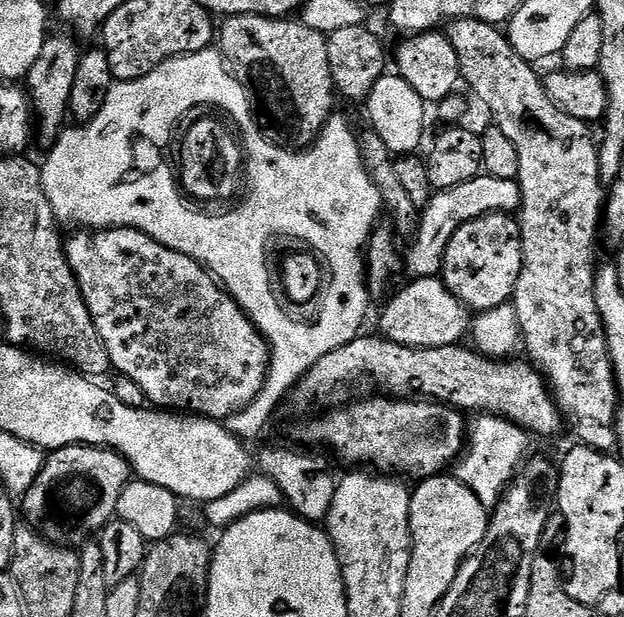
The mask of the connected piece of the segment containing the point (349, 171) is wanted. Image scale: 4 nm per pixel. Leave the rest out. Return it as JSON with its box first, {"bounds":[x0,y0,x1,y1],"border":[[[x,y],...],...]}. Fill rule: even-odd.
{"bounds":[40,47,382,442],"border":[[[210,47],[210,48],[203,48],[203,49],[202,49],[202,50],[201,50],[201,52],[195,52],[195,53],[194,53],[194,54],[186,54],[186,55],[185,55],[185,56],[176,56],[176,57],[175,57],[175,58],[173,58],[173,60],[167,60],[167,61],[166,61],[166,62],[162,62],[162,66],[158,66],[158,67],[157,67],[157,68],[155,68],[155,70],[153,70],[153,72],[151,72],[151,73],[150,73],[150,74],[146,74],[146,75],[145,75],[145,76],[143,76],[143,77],[142,77],[142,78],[138,78],[138,79],[137,79],[137,80],[122,80],[122,81],[119,81],[119,82],[116,82],[116,83],[113,83],[113,86],[112,86],[112,89],[111,89],[111,90],[110,90],[110,94],[106,94],[106,102],[102,102],[102,110],[98,110],[98,114],[97,114],[97,115],[96,115],[96,116],[95,116],[95,118],[94,118],[94,119],[93,119],[93,120],[89,120],[89,121],[87,121],[87,122],[84,122],[84,123],[81,123],[81,124],[80,124],[80,125],[79,125],[79,126],[68,126],[68,127],[65,127],[65,129],[64,129],[64,131],[63,131],[63,132],[61,132],[61,134],[60,134],[60,136],[59,136],[59,137],[58,137],[58,138],[57,138],[57,140],[56,140],[56,142],[55,142],[55,144],[53,144],[53,145],[52,145],[52,147],[51,147],[51,148],[49,148],[49,149],[47,149],[47,152],[46,152],[46,155],[45,155],[45,156],[48,156],[48,157],[46,157],[46,158],[45,158],[45,160],[44,160],[44,164],[43,164],[43,163],[42,163],[42,167],[41,167],[41,168],[40,168],[40,181],[41,181],[41,182],[42,182],[42,186],[43,186],[43,187],[44,187],[44,193],[45,193],[45,194],[46,194],[46,198],[47,198],[47,199],[48,199],[48,201],[49,201],[49,202],[50,202],[50,206],[51,206],[51,207],[52,207],[52,212],[53,212],[53,214],[54,214],[54,215],[56,215],[56,219],[57,219],[57,221],[59,221],[59,223],[60,223],[60,224],[61,224],[61,225],[64,225],[64,224],[76,224],[76,225],[72,225],[72,226],[79,226],[79,227],[80,227],[80,228],[81,228],[81,229],[84,229],[84,230],[99,230],[99,229],[101,229],[101,228],[133,228],[133,229],[134,229],[134,230],[138,230],[138,231],[139,231],[139,232],[141,232],[141,233],[142,233],[142,234],[146,234],[146,235],[147,235],[147,236],[149,236],[149,237],[150,237],[150,238],[154,238],[154,239],[155,239],[155,240],[157,240],[157,242],[159,242],[159,244],[161,244],[161,245],[162,245],[162,246],[166,246],[166,247],[167,247],[167,248],[169,248],[169,249],[170,249],[170,250],[178,250],[178,254],[186,254],[186,255],[187,255],[187,256],[189,256],[189,257],[190,257],[190,258],[194,258],[194,259],[195,259],[195,260],[197,260],[197,261],[198,261],[198,263],[200,263],[200,264],[201,264],[201,265],[202,265],[202,266],[203,266],[203,268],[207,268],[207,269],[208,269],[208,271],[209,271],[209,272],[211,272],[211,273],[212,273],[212,275],[213,275],[213,276],[215,276],[215,277],[216,277],[216,279],[217,279],[217,280],[219,280],[219,281],[220,281],[220,283],[221,283],[221,285],[222,285],[222,287],[223,287],[223,288],[224,288],[224,289],[226,289],[226,290],[227,290],[227,292],[229,292],[229,293],[230,293],[230,295],[231,295],[231,296],[232,296],[232,297],[234,297],[234,298],[235,298],[235,300],[236,300],[236,301],[237,301],[237,302],[238,302],[238,306],[239,306],[239,307],[240,307],[240,308],[241,308],[241,310],[243,310],[243,311],[244,311],[244,312],[245,312],[245,313],[246,313],[246,314],[247,314],[247,316],[249,316],[249,318],[250,318],[250,319],[252,319],[252,324],[253,324],[253,325],[254,325],[254,327],[256,327],[256,328],[259,328],[259,329],[260,329],[260,333],[262,333],[262,335],[263,335],[263,336],[264,336],[264,338],[265,338],[265,340],[267,340],[267,341],[268,341],[268,347],[269,347],[269,349],[270,349],[270,359],[269,359],[269,362],[268,362],[268,380],[267,380],[267,381],[266,381],[266,383],[264,383],[264,385],[263,385],[263,386],[262,386],[262,390],[261,390],[261,391],[260,391],[260,392],[259,392],[259,393],[258,393],[258,395],[256,395],[256,396],[255,396],[255,398],[254,398],[254,399],[253,399],[253,400],[252,400],[252,401],[251,401],[251,402],[249,402],[249,404],[248,404],[248,405],[246,405],[246,406],[245,406],[245,408],[244,408],[244,409],[243,409],[243,410],[242,410],[242,411],[241,411],[241,412],[235,412],[235,413],[234,413],[234,414],[233,414],[233,416],[230,416],[230,417],[228,417],[228,419],[227,419],[227,421],[226,421],[226,427],[227,427],[227,429],[228,429],[228,432],[229,432],[229,433],[230,433],[230,434],[234,434],[234,435],[235,435],[235,436],[236,436],[236,437],[237,437],[237,438],[238,438],[238,439],[239,439],[239,440],[242,440],[242,441],[245,441],[245,442],[253,442],[253,441],[252,441],[252,440],[256,440],[256,439],[258,439],[258,438],[259,438],[259,436],[260,436],[260,435],[262,435],[262,434],[263,434],[263,432],[264,432],[264,427],[266,427],[266,426],[267,426],[267,424],[268,424],[268,423],[270,423],[270,422],[271,422],[271,420],[272,420],[272,415],[274,415],[274,414],[275,414],[275,412],[276,412],[276,407],[278,407],[278,406],[279,406],[279,404],[280,404],[280,403],[282,403],[282,402],[283,402],[283,400],[284,400],[284,399],[286,399],[286,398],[287,398],[287,396],[288,396],[288,399],[289,399],[289,396],[290,396],[290,393],[291,393],[291,392],[292,392],[292,391],[293,391],[293,389],[295,389],[295,387],[296,387],[296,385],[297,385],[297,384],[299,384],[299,382],[300,382],[300,379],[302,379],[302,378],[303,378],[303,377],[304,377],[304,376],[305,376],[305,374],[307,374],[307,373],[308,373],[308,372],[309,372],[309,370],[311,370],[311,369],[312,369],[312,367],[313,367],[313,366],[314,366],[314,362],[318,362],[318,358],[322,358],[322,357],[323,357],[323,356],[325,356],[325,355],[326,355],[326,354],[330,354],[330,353],[331,353],[331,352],[333,352],[333,351],[334,351],[334,350],[338,350],[338,346],[346,346],[346,345],[347,345],[347,344],[349,344],[349,343],[350,343],[350,342],[351,342],[351,341],[352,341],[352,340],[355,340],[355,339],[356,339],[356,337],[357,337],[357,336],[359,336],[359,335],[361,335],[361,332],[362,332],[362,328],[360,328],[360,323],[362,323],[362,322],[363,322],[363,320],[364,320],[364,315],[366,315],[366,314],[367,314],[367,312],[368,312],[368,300],[369,300],[369,301],[370,301],[370,293],[369,293],[369,290],[368,290],[368,285],[367,285],[367,283],[366,283],[366,249],[367,249],[367,247],[368,247],[368,242],[369,242],[369,240],[371,240],[371,239],[372,239],[372,234],[373,234],[373,231],[374,231],[374,229],[375,229],[375,228],[376,228],[376,227],[377,227],[377,224],[378,224],[378,221],[376,221],[376,219],[378,219],[378,218],[379,218],[379,216],[382,216],[382,205],[381,205],[381,202],[380,202],[380,195],[379,195],[379,194],[378,194],[378,186],[374,186],[374,182],[373,182],[373,181],[372,181],[372,176],[371,176],[371,174],[369,174],[369,173],[368,173],[368,172],[367,172],[367,170],[365,170],[365,169],[364,169],[364,160],[363,160],[363,158],[361,158],[361,157],[360,157],[360,141],[359,141],[359,139],[358,139],[358,136],[357,136],[357,133],[356,133],[356,132],[355,132],[355,131],[354,131],[354,132],[353,132],[353,133],[352,133],[352,128],[351,128],[351,126],[350,126],[350,125],[348,125],[348,122],[347,122],[347,120],[346,120],[346,119],[345,119],[345,118],[344,118],[344,117],[342,117],[342,116],[340,116],[340,114],[333,114],[333,115],[332,115],[332,117],[331,117],[331,118],[330,118],[330,119],[328,119],[328,122],[327,122],[327,124],[325,124],[325,126],[324,126],[324,129],[322,129],[322,131],[321,131],[321,132],[320,132],[320,137],[318,137],[318,139],[317,139],[317,140],[315,140],[315,142],[313,142],[313,144],[312,144],[312,145],[310,145],[310,147],[308,147],[308,148],[305,148],[305,149],[303,149],[303,150],[289,150],[289,149],[286,149],[286,148],[280,148],[280,147],[279,147],[279,146],[278,146],[278,145],[276,145],[276,144],[271,144],[271,142],[270,142],[270,141],[269,141],[269,140],[268,140],[268,139],[267,139],[267,138],[266,138],[266,137],[264,137],[264,133],[263,133],[263,132],[261,132],[261,130],[260,130],[260,127],[258,127],[258,126],[257,126],[257,125],[256,125],[256,122],[255,122],[255,119],[254,119],[254,117],[253,117],[253,114],[252,114],[252,107],[251,107],[251,106],[250,106],[250,102],[249,102],[249,101],[248,101],[248,91],[247,91],[247,90],[245,90],[245,88],[243,88],[243,87],[242,87],[242,85],[240,85],[240,83],[239,83],[239,82],[238,82],[238,81],[236,81],[236,80],[235,80],[235,79],[234,79],[234,77],[233,77],[233,76],[232,76],[232,73],[231,73],[231,72],[229,72],[229,71],[228,71],[228,65],[227,65],[227,64],[225,64],[225,63],[224,63],[224,57],[223,57],[223,56],[221,56],[221,55],[220,55],[220,53],[219,53],[219,51],[217,51],[217,49],[216,49],[216,48],[215,48],[215,47]],[[200,100],[216,100],[216,104],[224,104],[224,108],[228,108],[228,112],[232,112],[232,116],[236,116],[236,120],[219,120],[219,121],[218,121],[218,122],[217,122],[217,123],[216,123],[216,125],[215,125],[215,127],[216,127],[216,128],[217,128],[217,129],[220,129],[220,130],[222,130],[222,132],[225,132],[225,134],[226,134],[226,135],[228,135],[228,144],[229,144],[229,146],[230,146],[230,148],[231,148],[231,150],[232,150],[232,156],[228,156],[228,157],[224,157],[224,156],[216,156],[216,157],[214,157],[214,158],[213,158],[213,160],[212,160],[212,156],[211,156],[211,154],[210,154],[210,153],[208,153],[208,152],[212,152],[212,151],[214,151],[214,150],[215,150],[215,148],[216,148],[216,144],[215,144],[215,142],[214,142],[214,141],[212,141],[212,140],[211,140],[211,138],[210,138],[210,137],[208,137],[208,135],[210,135],[210,134],[211,134],[211,132],[214,132],[214,128],[213,128],[213,125],[212,125],[212,124],[211,124],[211,122],[209,122],[209,121],[203,121],[203,122],[202,122],[202,123],[201,123],[201,124],[199,124],[199,123],[198,123],[198,122],[193,122],[193,120],[183,120],[183,121],[182,121],[182,122],[181,122],[181,120],[176,120],[176,116],[180,116],[180,112],[184,112],[184,108],[188,108],[188,104],[200,104]],[[199,160],[201,160],[201,162],[202,162],[202,163],[204,163],[204,164],[208,164],[208,163],[210,163],[210,162],[211,162],[211,160],[212,160],[212,172],[211,172],[211,170],[210,170],[210,169],[208,169],[208,168],[192,168],[192,167],[194,167],[194,166],[195,166],[195,164],[196,164],[196,163],[198,163],[198,162],[199,162]],[[279,240],[297,240],[297,242],[298,242],[298,243],[300,243],[300,244],[305,244],[305,246],[306,246],[306,247],[308,247],[308,248],[309,248],[309,250],[310,250],[310,251],[312,251],[312,252],[310,252],[310,253],[308,253],[308,254],[307,254],[307,256],[306,256],[306,260],[307,260],[307,262],[308,262],[308,263],[309,263],[309,264],[310,264],[310,266],[311,266],[311,268],[312,268],[312,270],[313,270],[313,272],[314,272],[314,277],[312,277],[312,296],[310,296],[310,298],[306,298],[306,300],[296,300],[296,298],[292,298],[292,296],[290,296],[290,292],[284,292],[284,291],[285,291],[285,290],[286,290],[286,286],[287,286],[287,285],[288,285],[288,283],[289,283],[289,280],[290,280],[290,276],[287,276],[287,274],[286,274],[286,273],[284,273],[284,272],[280,272],[280,268],[279,268],[279,266],[278,266],[278,265],[276,265],[276,264],[272,264],[272,256],[271,256],[271,254],[270,254],[270,253],[268,253],[268,248],[272,248],[272,247],[274,247],[274,246],[275,246],[275,244],[276,244],[276,243],[278,243],[278,242],[279,242]]]}

